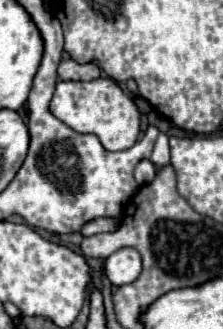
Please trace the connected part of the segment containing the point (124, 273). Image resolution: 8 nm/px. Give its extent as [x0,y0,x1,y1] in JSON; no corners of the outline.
[106,248,142,286]

